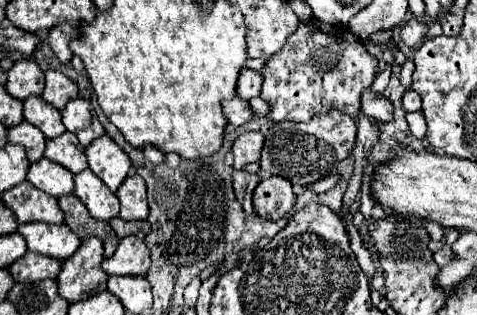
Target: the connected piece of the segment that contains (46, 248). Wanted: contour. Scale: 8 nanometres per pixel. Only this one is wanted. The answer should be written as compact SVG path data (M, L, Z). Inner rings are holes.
M24 223L18 227L18 231L26 239L28 251L42 253L60 261L74 255L82 243L82 239L78 239L78 235L74 235L64 223Z

